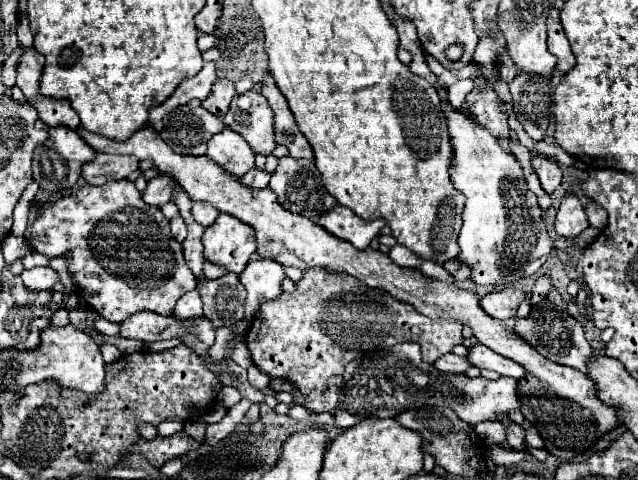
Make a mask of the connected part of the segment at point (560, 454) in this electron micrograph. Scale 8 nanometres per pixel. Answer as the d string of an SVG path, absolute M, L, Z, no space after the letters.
M24 47L22 55L18 59L16 85L20 87L26 101L38 111L38 117L46 125L50 125L50 127L52 125L72 127L76 133L80 133L80 137L88 145L92 145L94 151L100 151L100 153L118 153L118 155L134 155L138 159L152 159L154 165L162 173L172 173L178 179L178 185L186 189L186 193L190 195L192 201L208 201L208 203L216 205L222 213L228 213L228 215L244 221L246 225L250 225L256 233L256 253L262 259L272 259L272 261L276 261L284 267L298 267L298 269L326 267L326 271L332 271L332 273L348 273L368 287L384 289L394 299L398 299L402 303L410 303L416 311L420 311L422 315L426 315L430 319L450 319L450 321L458 321L462 325L468 325L472 329L474 337L482 345L486 345L494 353L498 353L502 357L508 357L508 359L516 361L518 365L522 365L524 367L524 377L518 381L520 413L524 415L526 421L530 421L538 429L540 437L544 439L544 449L550 455L554 455L558 459L572 459L574 455L580 455L580 453L592 449L594 443L600 437L604 437L606 433L610 433L612 429L616 429L620 425L616 409L598 399L596 385L588 375L584 375L576 369L568 369L566 365L556 365L554 361L548 361L546 357L542 357L514 329L504 327L496 319L488 317L480 309L476 293L464 291L464 289L460 289L460 287L456 287L454 283L448 283L448 281L438 281L438 279L426 277L420 269L398 267L388 255L384 255L380 251L374 251L372 247L368 247L364 251L358 251L356 247L348 245L348 241L338 241L326 229L320 229L320 225L316 225L314 221L310 221L306 217L300 217L300 215L294 215L294 213L288 213L282 205L278 205L276 193L272 193L272 189L262 189L262 191L244 189L244 185L240 185L240 181L236 181L236 177L228 177L228 173L224 173L224 169L220 169L218 165L212 165L212 161L208 161L208 157L184 157L184 155L174 153L160 139L160 135L154 133L148 127L140 129L138 133L134 133L124 143L108 141L106 137L100 137L98 133L88 133L80 125L80 119L76 117L76 111L72 109L72 105L68 105L68 101L42 97L38 93L38 81L40 81L42 65L44 65L44 57L36 49Z

